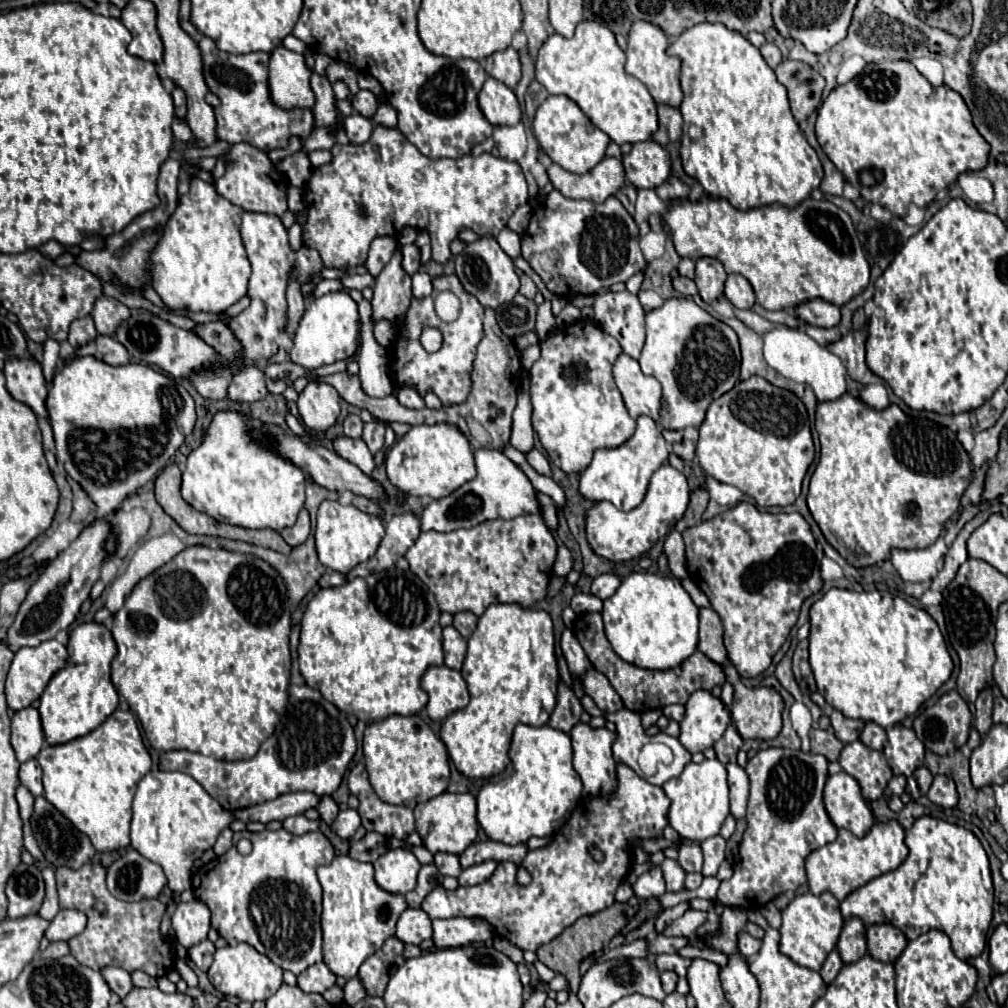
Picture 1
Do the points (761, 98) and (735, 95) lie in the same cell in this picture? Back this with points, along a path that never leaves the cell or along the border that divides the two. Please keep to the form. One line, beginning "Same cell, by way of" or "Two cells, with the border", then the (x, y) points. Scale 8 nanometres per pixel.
Same cell, by way of (748, 94)

